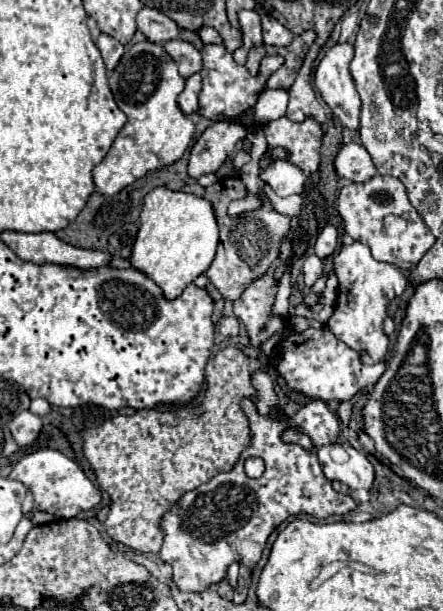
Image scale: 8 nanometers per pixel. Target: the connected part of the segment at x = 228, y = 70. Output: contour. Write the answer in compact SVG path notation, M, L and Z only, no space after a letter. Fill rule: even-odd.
M205 45L203 51L203 69L201 69L201 77L203 77L203 89L201 89L201 111L199 115L217 121L221 113L225 115L241 115L245 113L249 107L255 105L259 93L265 87L265 79L277 71L277 67L281 67L281 55L273 55L273 57L265 57L261 61L261 69L259 75L253 77L249 75L249 71L243 65L237 65L233 61L233 55L223 47L223 45Z

